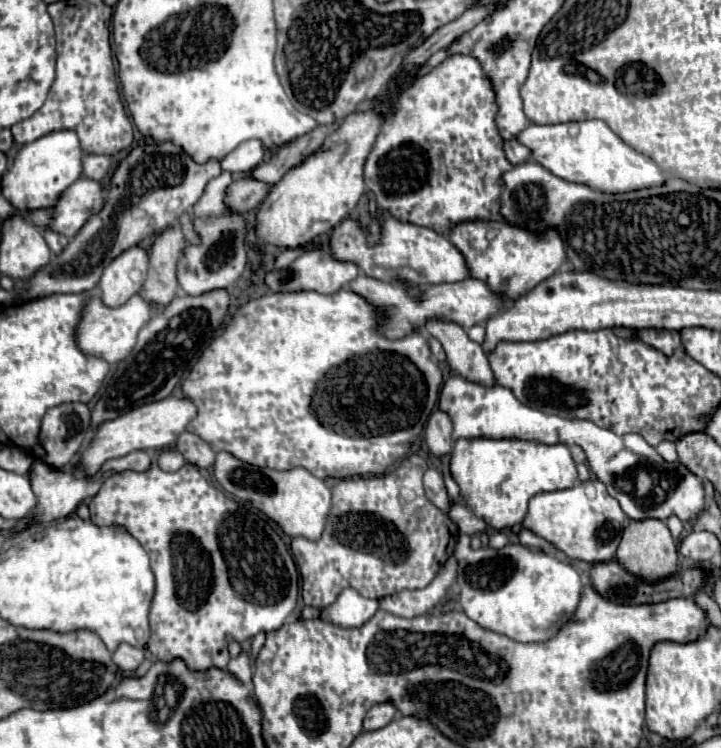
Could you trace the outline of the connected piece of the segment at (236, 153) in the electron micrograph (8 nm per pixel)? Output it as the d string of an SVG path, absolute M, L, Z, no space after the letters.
M245 141L243 145L239 145L237 149L233 149L223 161L221 161L221 169L229 173L235 172L251 172L265 157L265 149L261 143L255 141Z

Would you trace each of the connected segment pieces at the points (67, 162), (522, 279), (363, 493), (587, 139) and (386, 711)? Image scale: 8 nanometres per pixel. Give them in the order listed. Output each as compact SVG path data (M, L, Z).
M53 131L19 149L15 165L3 177L3 195L19 211L51 209L61 193L83 173L83 149L75 131Z
M477 221L459 223L449 233L449 241L465 255L471 277L485 281L493 291L511 299L525 295L543 279L557 273L567 261L559 229L533 233L521 225L507 225L507 221Z
M409 455L393 473L369 479L343 479L333 487L333 509L327 517L325 531L319 541L297 537L291 541L291 551L297 557L303 579L305 605L325 609L345 587L353 587L363 597L383 599L403 589L421 589L431 583L441 565L451 557L455 543L449 525L455 525L449 515L437 509L423 491L423 473L427 471L425 459Z
M599 119L561 125L529 125L517 135L517 139L529 147L533 151L533 159L553 175L571 183L583 183L601 193L627 193L665 185L665 173L655 165L655 161L631 149L607 127L605 121Z
M385 701L385 703L379 703L379 705L373 705L363 721L363 729L365 731L375 731L375 729L381 729L385 727L387 723L391 723L397 715L397 709L395 705L391 705L391 701Z

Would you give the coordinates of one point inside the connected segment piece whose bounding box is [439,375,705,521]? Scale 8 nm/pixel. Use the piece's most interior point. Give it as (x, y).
(648, 487)

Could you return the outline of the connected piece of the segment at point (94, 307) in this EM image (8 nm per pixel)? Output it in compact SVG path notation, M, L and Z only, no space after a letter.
M99 289L91 291L89 303L85 307L85 313L81 317L81 323L77 327L77 343L79 347L89 353L89 355L97 355L101 359L105 359L107 363L119 363L123 361L123 357L127 357L127 353L131 353L131 349L135 347L137 341L137 333L141 331L141 327L151 319L155 309L155 303L145 301L139 293L133 295L125 305L121 307L107 307L101 301L101 293Z

